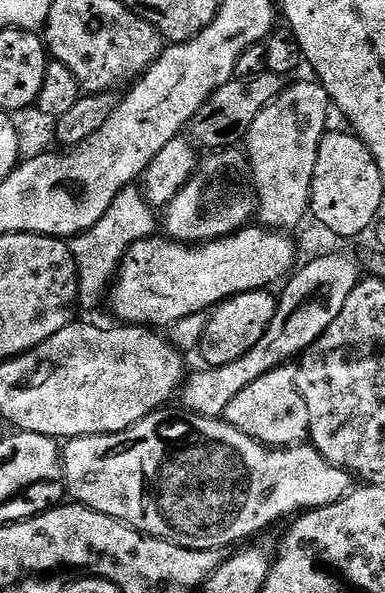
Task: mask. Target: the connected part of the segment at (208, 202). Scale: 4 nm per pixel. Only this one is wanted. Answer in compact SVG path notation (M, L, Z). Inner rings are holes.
M231 147L211 152L207 157L210 158L207 161L205 158L199 164L196 172L190 177L190 182L164 210L164 233L171 241L181 241L183 245L204 245L209 241L219 241L233 233L239 233L255 220L258 212L258 195L252 188L249 156L241 148Z

